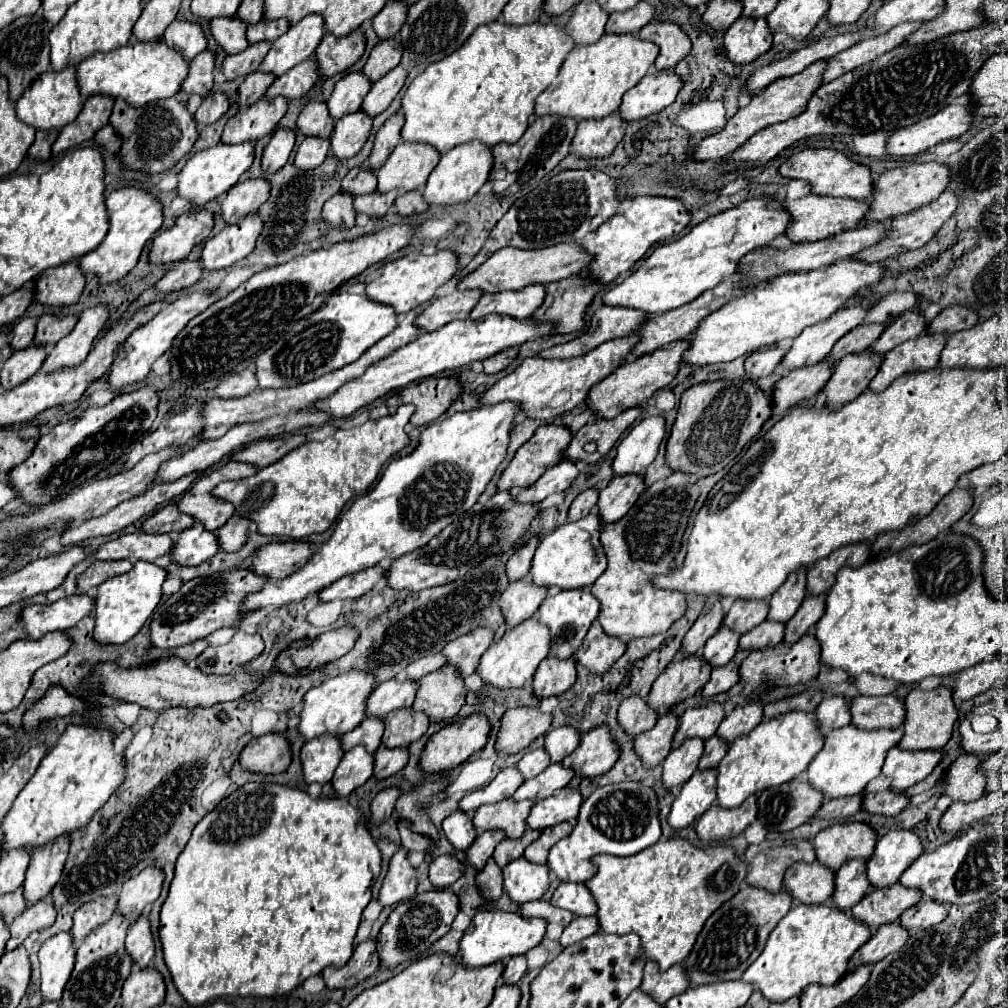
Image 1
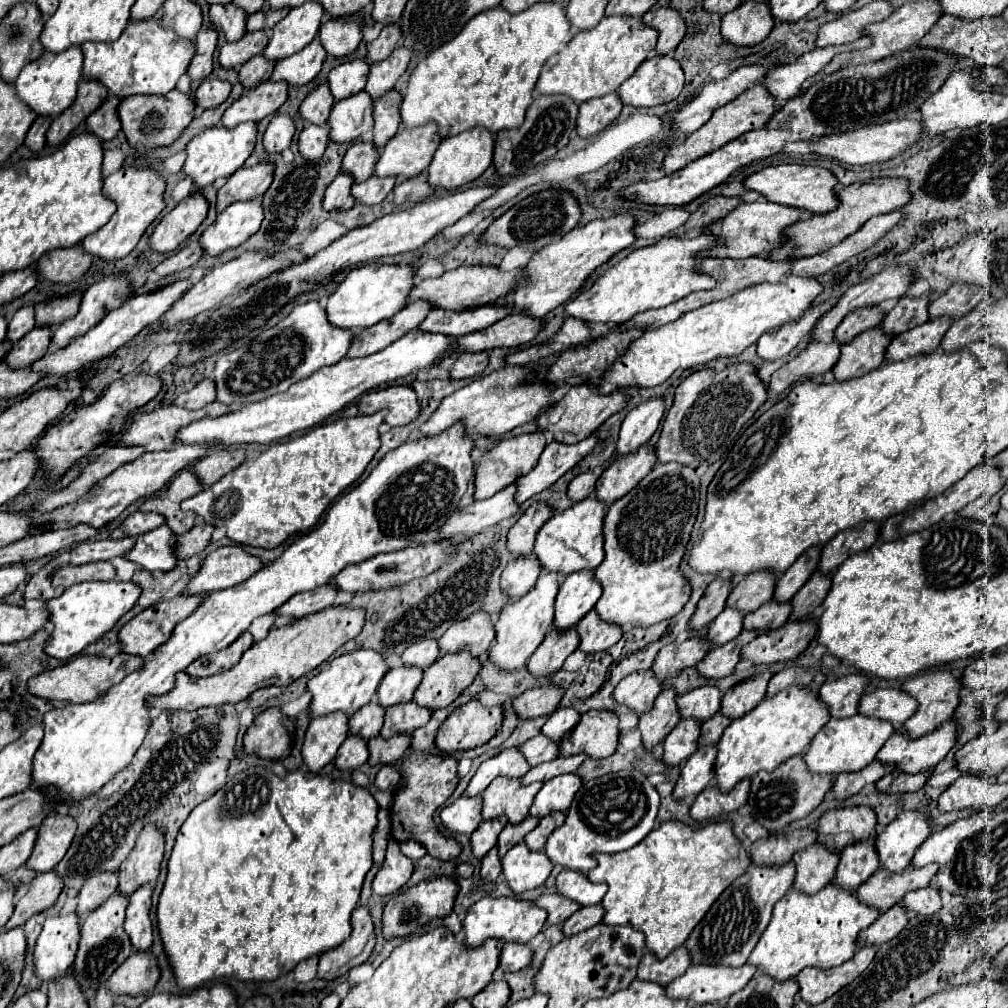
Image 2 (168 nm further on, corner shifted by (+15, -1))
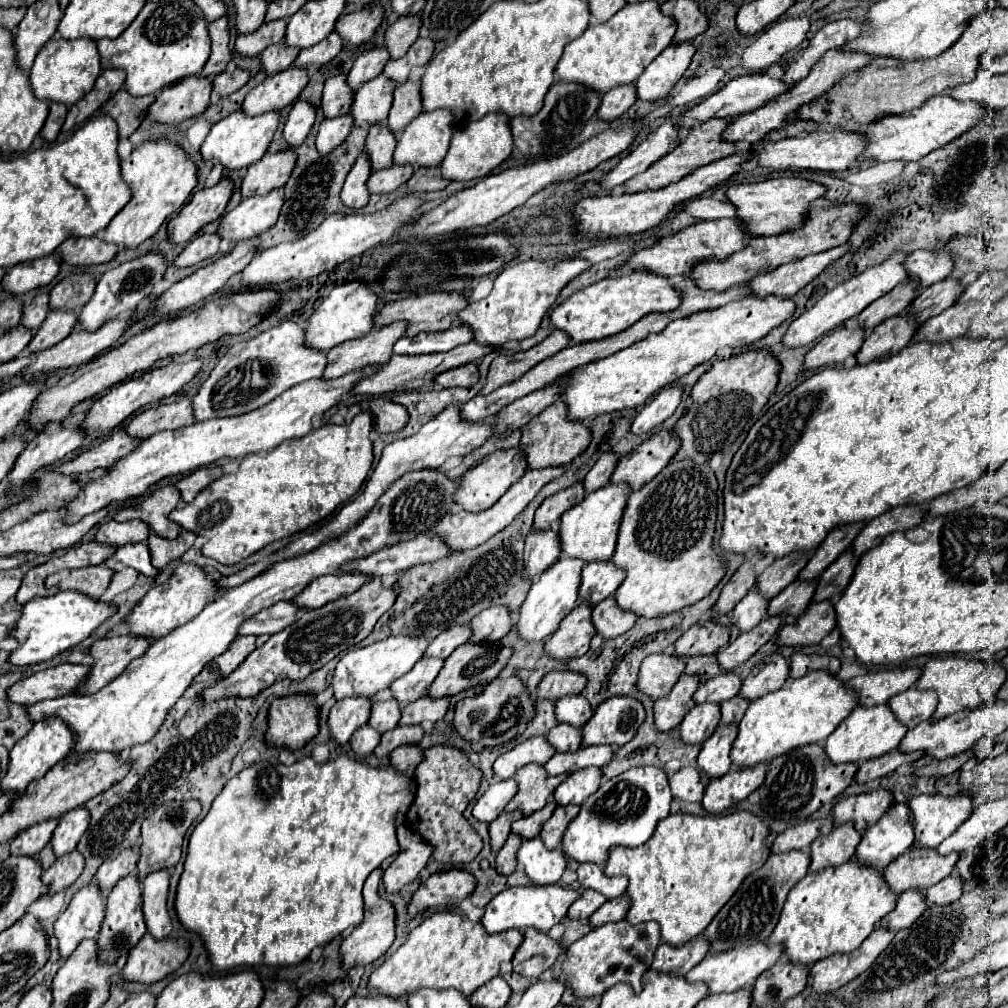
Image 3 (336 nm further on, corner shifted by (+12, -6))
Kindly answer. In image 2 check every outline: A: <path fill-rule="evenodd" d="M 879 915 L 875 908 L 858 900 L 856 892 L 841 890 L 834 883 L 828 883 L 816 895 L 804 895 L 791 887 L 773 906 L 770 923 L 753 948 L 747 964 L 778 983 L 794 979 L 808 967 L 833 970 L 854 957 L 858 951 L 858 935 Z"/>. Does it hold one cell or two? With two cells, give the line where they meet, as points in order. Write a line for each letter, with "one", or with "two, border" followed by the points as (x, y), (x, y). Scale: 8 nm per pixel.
A: one

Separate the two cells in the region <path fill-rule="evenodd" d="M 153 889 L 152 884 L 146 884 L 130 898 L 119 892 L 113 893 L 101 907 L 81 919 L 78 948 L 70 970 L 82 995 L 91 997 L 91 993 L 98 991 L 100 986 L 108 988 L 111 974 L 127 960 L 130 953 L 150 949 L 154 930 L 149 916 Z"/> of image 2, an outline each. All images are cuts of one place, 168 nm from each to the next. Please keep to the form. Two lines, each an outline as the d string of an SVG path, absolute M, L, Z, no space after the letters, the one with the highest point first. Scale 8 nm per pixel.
M154 886L139 887L130 898L122 927L129 936L134 952L148 951L153 942L153 927L150 921L151 896Z
M116 892L101 907L81 919L78 948L70 970L82 995L86 997L91 997L91 993L98 991L100 986L108 988L111 974L134 952L129 936L122 927L127 906L128 898Z

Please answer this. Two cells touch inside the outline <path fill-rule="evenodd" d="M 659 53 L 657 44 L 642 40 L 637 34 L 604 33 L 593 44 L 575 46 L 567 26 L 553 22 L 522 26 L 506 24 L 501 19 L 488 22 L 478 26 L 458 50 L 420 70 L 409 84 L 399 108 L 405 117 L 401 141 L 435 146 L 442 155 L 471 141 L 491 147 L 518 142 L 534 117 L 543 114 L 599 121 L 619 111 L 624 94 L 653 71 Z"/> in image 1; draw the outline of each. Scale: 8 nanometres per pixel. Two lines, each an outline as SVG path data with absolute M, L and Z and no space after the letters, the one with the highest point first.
M499 19L478 26L463 46L439 62L420 70L409 84L399 108L405 117L401 141L435 146L441 155L471 141L480 141L491 147L504 142L518 142L534 119L536 97L554 82L562 63L574 48L575 42L567 26L553 22L542 24L539 21L516 26Z
M604 33L593 44L575 46L562 63L554 82L536 97L534 117L557 114L577 121L599 121L616 113L627 90L653 71L659 53L657 44L642 40L637 34Z

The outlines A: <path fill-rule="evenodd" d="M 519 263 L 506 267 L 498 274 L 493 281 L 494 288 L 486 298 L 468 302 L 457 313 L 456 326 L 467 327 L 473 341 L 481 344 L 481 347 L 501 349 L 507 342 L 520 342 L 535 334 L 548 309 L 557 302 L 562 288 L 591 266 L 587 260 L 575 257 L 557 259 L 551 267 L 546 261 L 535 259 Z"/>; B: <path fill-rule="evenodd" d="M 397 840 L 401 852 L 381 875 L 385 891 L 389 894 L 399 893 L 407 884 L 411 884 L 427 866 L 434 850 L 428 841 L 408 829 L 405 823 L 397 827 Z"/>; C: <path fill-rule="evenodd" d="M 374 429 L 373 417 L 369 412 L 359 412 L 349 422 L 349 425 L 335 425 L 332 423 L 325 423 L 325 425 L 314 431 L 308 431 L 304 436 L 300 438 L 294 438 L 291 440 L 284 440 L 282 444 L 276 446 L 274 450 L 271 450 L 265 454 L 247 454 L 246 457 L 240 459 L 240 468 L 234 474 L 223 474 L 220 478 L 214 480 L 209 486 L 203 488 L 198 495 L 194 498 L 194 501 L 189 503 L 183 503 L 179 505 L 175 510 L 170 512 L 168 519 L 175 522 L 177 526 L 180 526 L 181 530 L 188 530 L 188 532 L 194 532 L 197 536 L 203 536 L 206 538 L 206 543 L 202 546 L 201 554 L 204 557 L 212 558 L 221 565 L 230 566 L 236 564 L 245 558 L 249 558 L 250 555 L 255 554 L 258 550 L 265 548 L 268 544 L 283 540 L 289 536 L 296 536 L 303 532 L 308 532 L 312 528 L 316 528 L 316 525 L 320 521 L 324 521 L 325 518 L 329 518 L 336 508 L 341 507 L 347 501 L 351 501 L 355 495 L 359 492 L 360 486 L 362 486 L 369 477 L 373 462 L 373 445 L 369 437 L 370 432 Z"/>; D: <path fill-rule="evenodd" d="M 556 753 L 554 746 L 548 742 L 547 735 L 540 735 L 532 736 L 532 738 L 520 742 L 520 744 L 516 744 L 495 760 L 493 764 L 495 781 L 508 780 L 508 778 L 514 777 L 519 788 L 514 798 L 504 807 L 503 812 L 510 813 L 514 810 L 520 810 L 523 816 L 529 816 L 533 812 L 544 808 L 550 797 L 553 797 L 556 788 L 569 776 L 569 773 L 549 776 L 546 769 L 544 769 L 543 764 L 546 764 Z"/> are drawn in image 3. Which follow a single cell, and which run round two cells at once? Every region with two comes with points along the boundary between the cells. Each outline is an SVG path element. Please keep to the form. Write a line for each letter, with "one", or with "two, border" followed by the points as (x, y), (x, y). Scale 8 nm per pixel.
A: one
B: one
C: one
D: two, border (542, 765), (530, 762), (521, 767), (514, 776)

